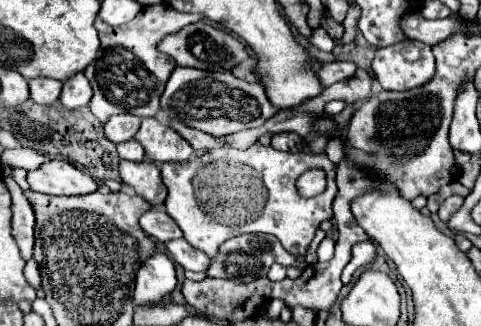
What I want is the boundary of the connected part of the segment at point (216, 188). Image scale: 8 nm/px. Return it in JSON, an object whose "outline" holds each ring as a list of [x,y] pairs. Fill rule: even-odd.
{"outline":[[[260,142],[246,150],[222,146],[194,156],[194,160],[164,162],[160,172],[168,188],[164,202],[166,214],[178,224],[186,242],[202,250],[208,258],[216,256],[222,242],[246,232],[274,234],[290,254],[304,256],[320,222],[332,218],[332,202],[338,194],[334,180],[336,164],[324,152],[280,152]],[[310,168],[322,168],[326,172],[328,186],[318,198],[302,198],[294,186],[296,178]]]}

